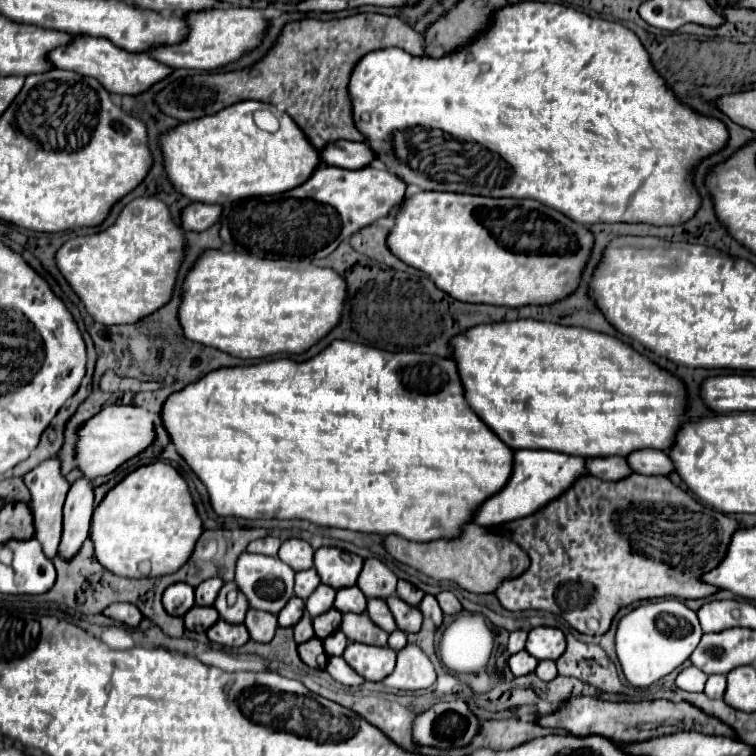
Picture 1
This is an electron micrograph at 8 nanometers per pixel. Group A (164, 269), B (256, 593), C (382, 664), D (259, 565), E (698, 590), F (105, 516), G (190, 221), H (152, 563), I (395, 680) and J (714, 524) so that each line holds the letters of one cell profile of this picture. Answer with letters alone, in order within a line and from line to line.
A
B D
C
E J
F H
G
I

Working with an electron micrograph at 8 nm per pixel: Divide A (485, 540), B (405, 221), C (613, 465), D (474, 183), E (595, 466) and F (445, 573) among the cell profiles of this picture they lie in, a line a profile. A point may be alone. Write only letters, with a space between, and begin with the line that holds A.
A F
B
C E
D

